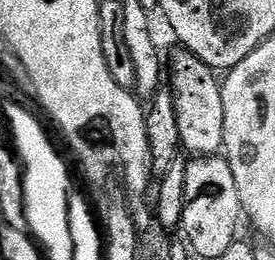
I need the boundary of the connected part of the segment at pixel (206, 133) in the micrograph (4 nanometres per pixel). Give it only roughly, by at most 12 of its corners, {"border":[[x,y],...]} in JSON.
{"border":[[184,49],[167,59],[181,146],[224,148],[214,68]]}

